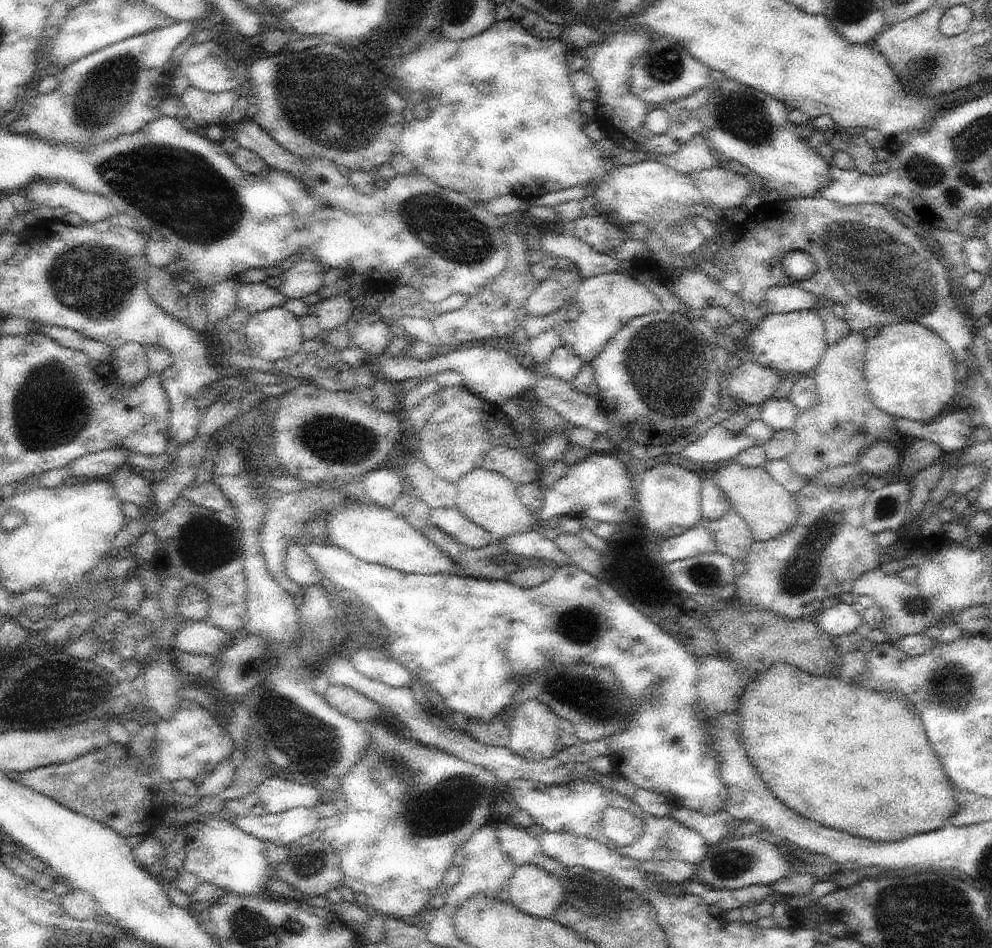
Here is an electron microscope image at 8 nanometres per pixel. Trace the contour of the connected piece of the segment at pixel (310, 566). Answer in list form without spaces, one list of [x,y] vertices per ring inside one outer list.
[[[291,544],[285,552],[285,572],[293,584],[299,584],[301,588],[315,586],[325,578],[325,574],[313,564],[313,560],[305,554],[303,544]]]

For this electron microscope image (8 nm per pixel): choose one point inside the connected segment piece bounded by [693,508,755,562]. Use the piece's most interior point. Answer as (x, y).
(731, 534)

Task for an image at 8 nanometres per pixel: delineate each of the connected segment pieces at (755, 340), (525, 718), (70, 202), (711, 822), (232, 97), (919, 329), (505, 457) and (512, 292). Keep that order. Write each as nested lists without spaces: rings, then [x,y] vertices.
[[[815,310],[773,314],[765,316],[757,330],[753,330],[753,334],[745,340],[745,358],[751,358],[761,366],[779,372],[787,380],[793,380],[811,374],[815,366],[821,362],[827,346],[829,344],[825,324]]]
[[[517,700],[515,708],[507,748],[535,762],[553,758],[555,742],[559,742],[559,716],[539,700]]]
[[[31,184],[31,188],[25,190],[25,196],[31,204],[31,210],[27,214],[33,212],[33,206],[47,206],[47,208],[65,208],[69,212],[75,212],[77,216],[81,216],[85,222],[99,222],[99,220],[107,220],[107,216],[115,216],[117,212],[113,212],[111,204],[95,194],[87,194],[81,192],[69,184]]]
[[[673,808],[671,818],[675,818],[679,824],[701,834],[709,846],[715,846],[723,838],[733,836],[731,830],[735,830],[735,826],[737,826],[737,820],[725,808],[711,816],[705,816],[701,812],[689,810],[689,808]]]
[[[189,88],[185,90],[181,104],[187,108],[187,118],[193,120],[199,130],[203,130],[209,124],[223,124],[225,116],[229,116],[231,108],[237,102],[235,92],[221,92],[221,94],[211,94],[199,88]]]
[[[897,322],[883,326],[867,340],[863,376],[873,404],[893,418],[929,424],[943,416],[945,404],[961,392],[955,378],[955,356],[949,344],[919,322]]]
[[[495,446],[487,452],[481,468],[503,474],[515,486],[539,482],[539,468],[537,462],[525,458],[523,450],[511,450],[507,446]]]
[[[507,228],[507,268],[501,272],[497,280],[487,284],[483,292],[477,292],[477,296],[471,296],[465,300],[465,306],[453,312],[431,316],[433,332],[439,338],[441,344],[463,344],[467,340],[489,340],[489,338],[503,338],[511,336],[517,326],[523,326],[523,332],[527,332],[527,340],[535,338],[541,332],[559,330],[563,346],[569,346],[579,360],[589,366],[607,346],[607,342],[633,318],[655,314],[661,310],[659,298],[647,290],[643,284],[639,284],[633,274],[601,274],[595,278],[587,278],[581,282],[579,290],[571,300],[567,300],[557,312],[543,316],[543,318],[527,318],[523,324],[517,324],[513,318],[513,310],[523,306],[527,298],[537,290],[537,280],[529,274],[529,252],[521,228]]]

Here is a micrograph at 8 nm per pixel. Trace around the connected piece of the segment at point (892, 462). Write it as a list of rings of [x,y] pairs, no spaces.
[[[879,440],[859,452],[857,466],[863,472],[867,472],[867,476],[885,480],[885,484],[897,484],[901,480],[909,482],[907,478],[897,478],[897,474],[895,474],[895,470],[899,468],[899,460],[901,460],[901,456],[895,452],[895,448],[891,448],[889,442]]]

